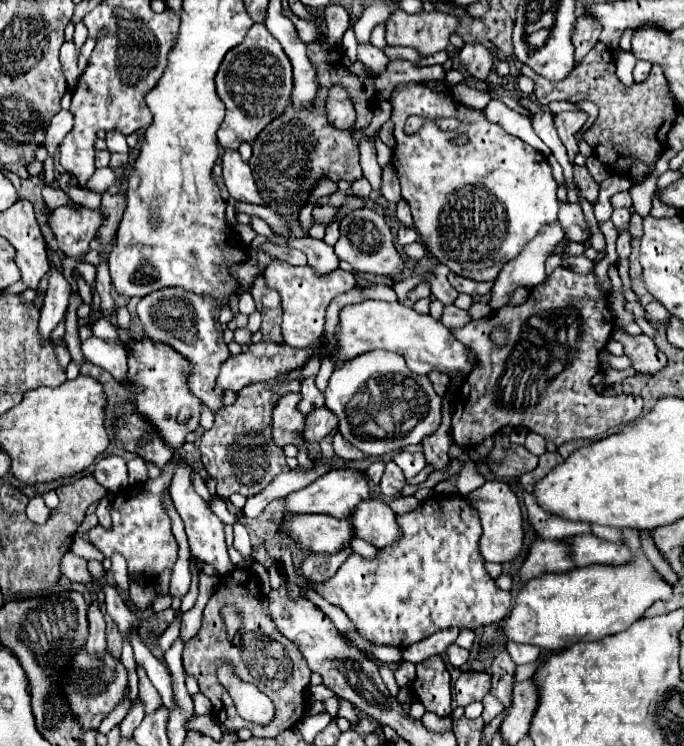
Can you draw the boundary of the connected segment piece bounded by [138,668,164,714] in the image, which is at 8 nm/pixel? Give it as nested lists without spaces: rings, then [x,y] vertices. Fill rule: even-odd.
[[[138,668],[138,678],[140,678],[140,696],[138,696],[138,698],[140,698],[142,704],[144,704],[144,712],[150,714],[150,712],[154,712],[156,708],[162,708],[162,706],[164,706],[164,704],[162,704],[162,698],[160,698],[160,694],[156,692],[156,688],[152,686],[152,682],[148,680],[144,668]]]

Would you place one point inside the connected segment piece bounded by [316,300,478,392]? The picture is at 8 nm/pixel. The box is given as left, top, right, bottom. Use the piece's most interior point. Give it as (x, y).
(426, 344)

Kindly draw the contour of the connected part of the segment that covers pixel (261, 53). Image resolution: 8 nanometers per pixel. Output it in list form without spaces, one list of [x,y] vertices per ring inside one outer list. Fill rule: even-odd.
[[[254,24],[246,40],[226,54],[216,74],[216,90],[226,106],[226,118],[218,130],[218,142],[226,150],[238,150],[244,142],[252,144],[256,136],[286,110],[292,94],[292,66],[280,42],[264,24]]]

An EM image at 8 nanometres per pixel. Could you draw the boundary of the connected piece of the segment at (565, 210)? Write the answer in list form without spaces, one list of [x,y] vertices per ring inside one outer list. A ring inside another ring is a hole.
[[[560,204],[558,220],[572,242],[588,242],[590,230],[578,204]]]

